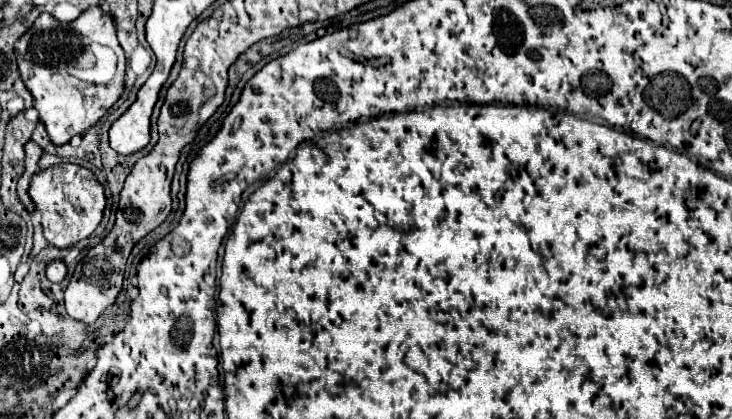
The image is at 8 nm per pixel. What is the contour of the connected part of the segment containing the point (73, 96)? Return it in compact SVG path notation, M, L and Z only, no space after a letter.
M88 7L72 23L60 23L52 15L42 13L18 39L14 49L20 75L34 95L34 107L54 145L66 145L74 135L84 135L120 99L124 91L124 55L120 55L120 47L116 45L116 49L112 49L118 57L114 73L100 73L96 57L92 55L94 43L110 47L110 41L116 39L114 19L100 7Z

